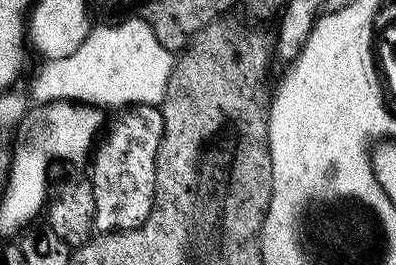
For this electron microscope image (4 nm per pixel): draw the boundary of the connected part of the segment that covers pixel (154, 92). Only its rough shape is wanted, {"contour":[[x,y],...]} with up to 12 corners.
{"contour":[[142,18],[47,61],[41,104],[158,106],[175,55]]}

